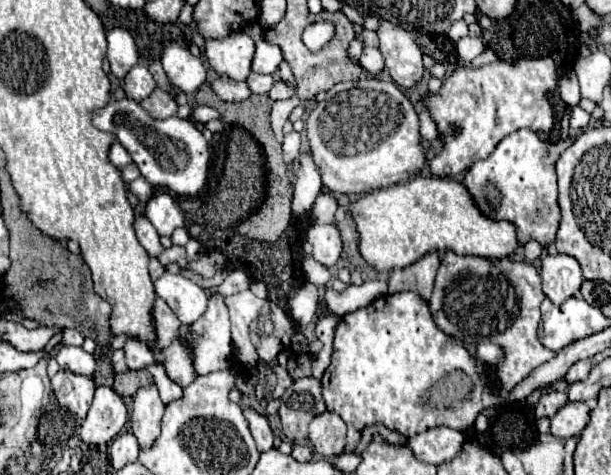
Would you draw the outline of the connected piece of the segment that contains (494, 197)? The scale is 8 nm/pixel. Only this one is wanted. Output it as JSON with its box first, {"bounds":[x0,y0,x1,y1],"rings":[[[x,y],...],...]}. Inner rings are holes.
{"bounds":[464,128,572,246],"rings":[[[522,128],[506,136],[490,154],[490,158],[476,162],[466,174],[464,184],[472,192],[480,210],[488,218],[514,222],[520,246],[524,246],[528,240],[538,240],[542,246],[548,246],[556,240],[560,208],[556,202],[558,188],[554,162],[558,160],[558,154],[562,154],[562,150],[566,150],[570,144],[572,140],[548,144],[540,140],[536,132]],[[488,178],[492,178],[494,182],[490,182]],[[524,180],[528,180],[528,184],[524,184]]]}

